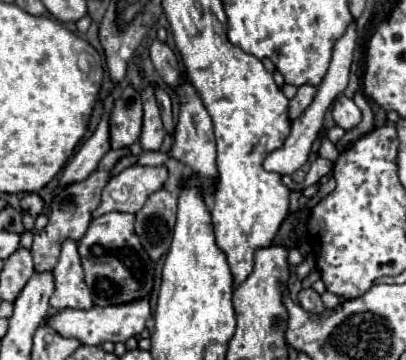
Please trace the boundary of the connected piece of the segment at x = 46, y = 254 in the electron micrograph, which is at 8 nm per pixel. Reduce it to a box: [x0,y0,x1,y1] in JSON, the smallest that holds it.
[32,149,128,271]

